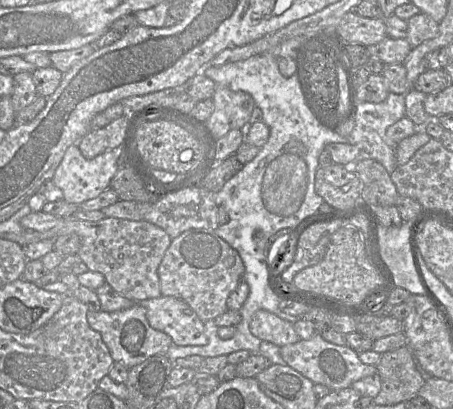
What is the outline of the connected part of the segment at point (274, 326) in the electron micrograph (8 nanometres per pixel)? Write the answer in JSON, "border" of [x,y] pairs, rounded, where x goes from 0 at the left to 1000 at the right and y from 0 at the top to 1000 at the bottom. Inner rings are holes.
{"border":[[[583,756],[558,768],[552,809],[576,834],[598,836],[616,848],[662,831],[647,792]]]}

